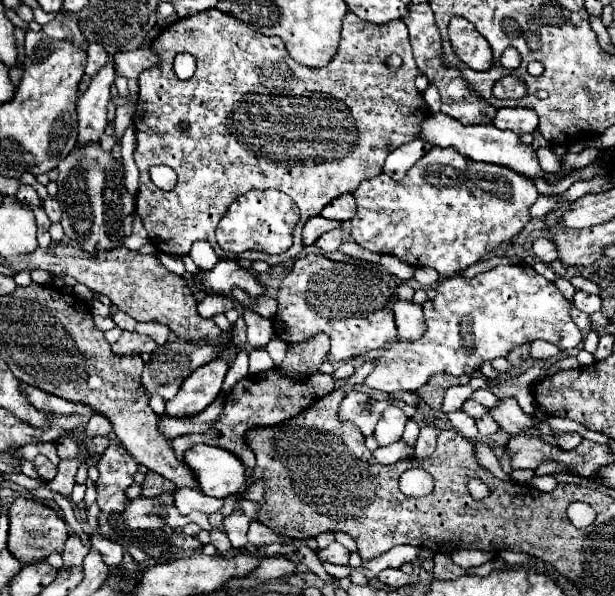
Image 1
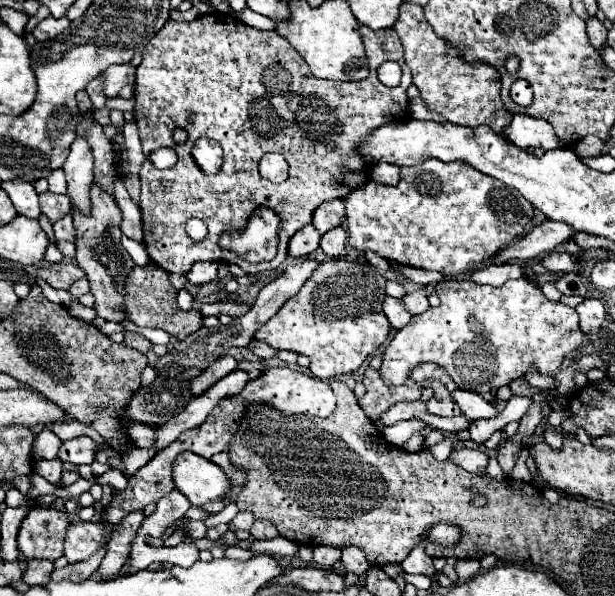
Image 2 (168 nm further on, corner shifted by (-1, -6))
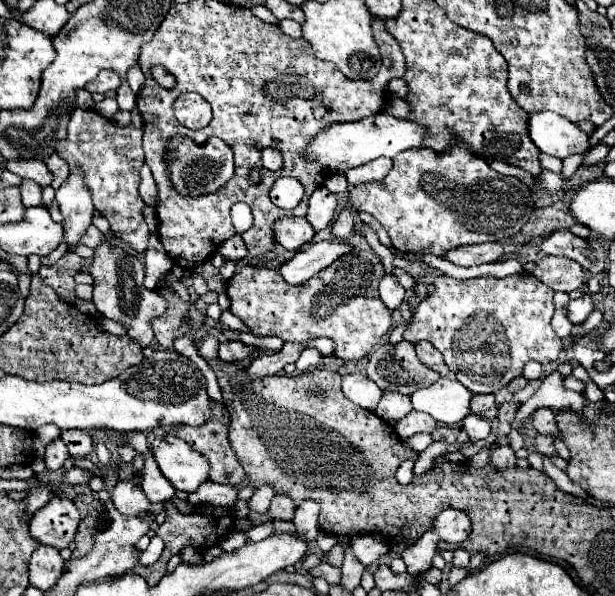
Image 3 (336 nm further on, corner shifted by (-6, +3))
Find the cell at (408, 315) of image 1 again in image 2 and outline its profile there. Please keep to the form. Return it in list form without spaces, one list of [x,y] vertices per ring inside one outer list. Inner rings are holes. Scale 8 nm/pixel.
[[[386,296],[384,302],[382,302],[382,310],[384,310],[390,326],[396,328],[396,330],[400,330],[402,326],[406,326],[406,324],[412,320],[412,316],[410,316],[410,312],[406,310],[406,306],[404,306],[402,300],[396,300],[396,298]]]

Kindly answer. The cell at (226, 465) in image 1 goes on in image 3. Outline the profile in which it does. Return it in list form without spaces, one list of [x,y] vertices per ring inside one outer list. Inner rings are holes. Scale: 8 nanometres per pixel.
[[[167,435],[163,439],[153,439],[151,445],[161,473],[175,489],[191,493],[207,481],[211,465],[207,465],[207,459],[199,451],[191,449],[183,439]]]

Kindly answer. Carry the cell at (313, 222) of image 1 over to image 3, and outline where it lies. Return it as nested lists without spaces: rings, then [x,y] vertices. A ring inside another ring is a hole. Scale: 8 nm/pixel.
[[[283,217],[275,223],[275,241],[289,251],[297,251],[311,243],[313,235],[315,229],[311,229],[305,217]]]

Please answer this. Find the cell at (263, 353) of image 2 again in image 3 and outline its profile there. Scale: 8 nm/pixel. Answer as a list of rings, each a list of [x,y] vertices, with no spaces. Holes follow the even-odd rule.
[[[229,310],[223,311],[220,319],[220,323],[231,330],[250,333],[250,329],[244,325],[244,323]]]

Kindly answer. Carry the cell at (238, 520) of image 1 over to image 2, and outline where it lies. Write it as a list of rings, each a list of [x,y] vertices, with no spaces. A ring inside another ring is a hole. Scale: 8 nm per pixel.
[[[248,510],[246,512],[238,512],[236,518],[232,520],[232,528],[240,528],[240,530],[250,530],[252,524],[254,524],[254,516]]]

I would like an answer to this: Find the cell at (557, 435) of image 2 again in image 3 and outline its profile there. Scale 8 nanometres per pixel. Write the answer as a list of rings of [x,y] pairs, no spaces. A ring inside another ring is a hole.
[[[537,409],[533,413],[533,427],[543,433],[543,435],[551,435],[555,437],[559,433],[557,421],[555,421],[555,413],[551,409]]]

